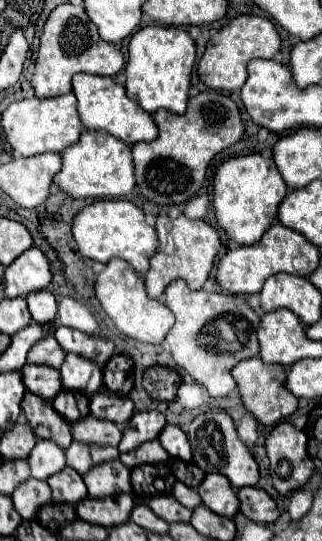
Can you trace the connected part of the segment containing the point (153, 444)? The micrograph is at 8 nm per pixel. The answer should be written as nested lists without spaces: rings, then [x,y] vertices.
[[[150,440],[140,444],[138,448],[120,454],[120,460],[128,466],[128,468],[136,468],[140,464],[148,464],[148,462],[166,462],[168,460],[168,452],[160,446],[160,440]]]

